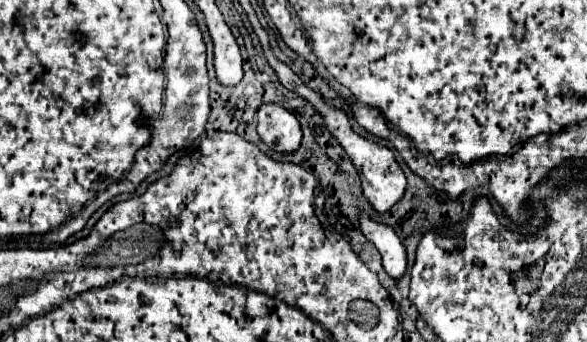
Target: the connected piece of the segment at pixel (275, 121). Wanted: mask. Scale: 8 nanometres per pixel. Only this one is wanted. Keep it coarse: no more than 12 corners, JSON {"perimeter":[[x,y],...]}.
{"perimeter":[[277,103],[257,109],[257,133],[277,153],[301,143],[297,117]]}

